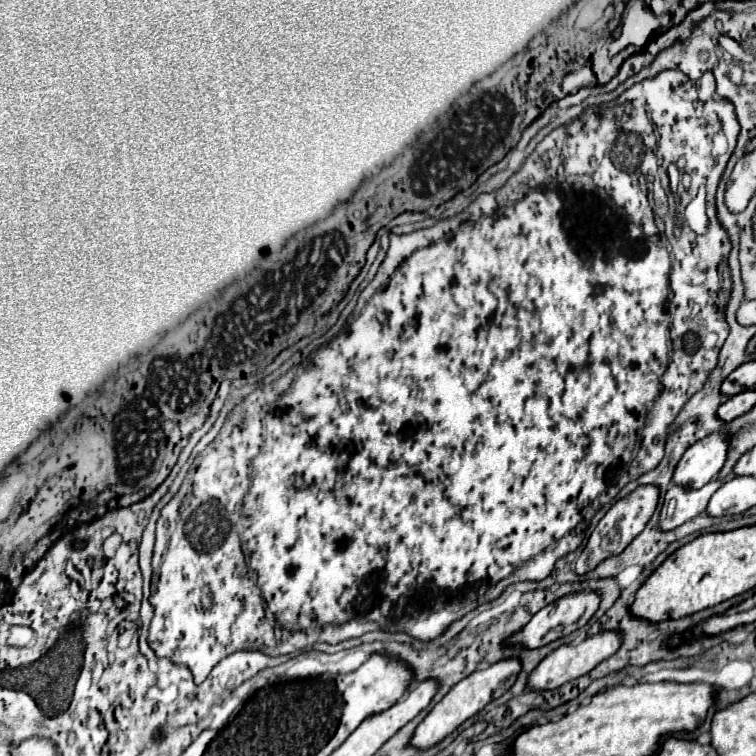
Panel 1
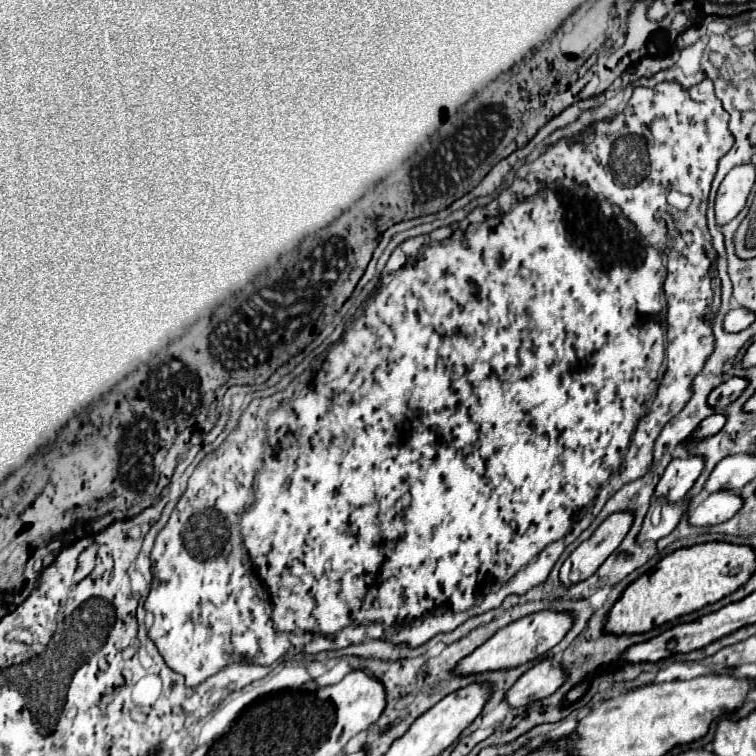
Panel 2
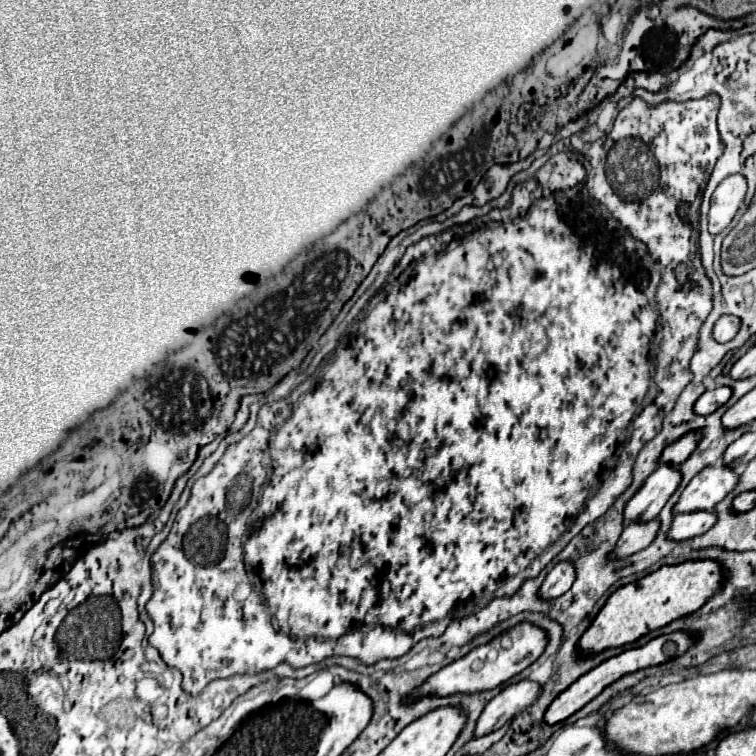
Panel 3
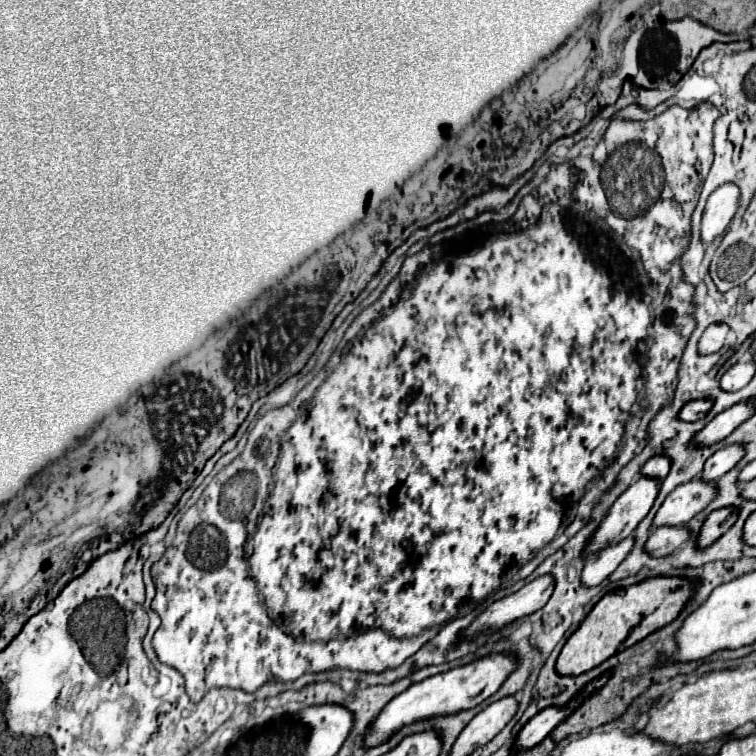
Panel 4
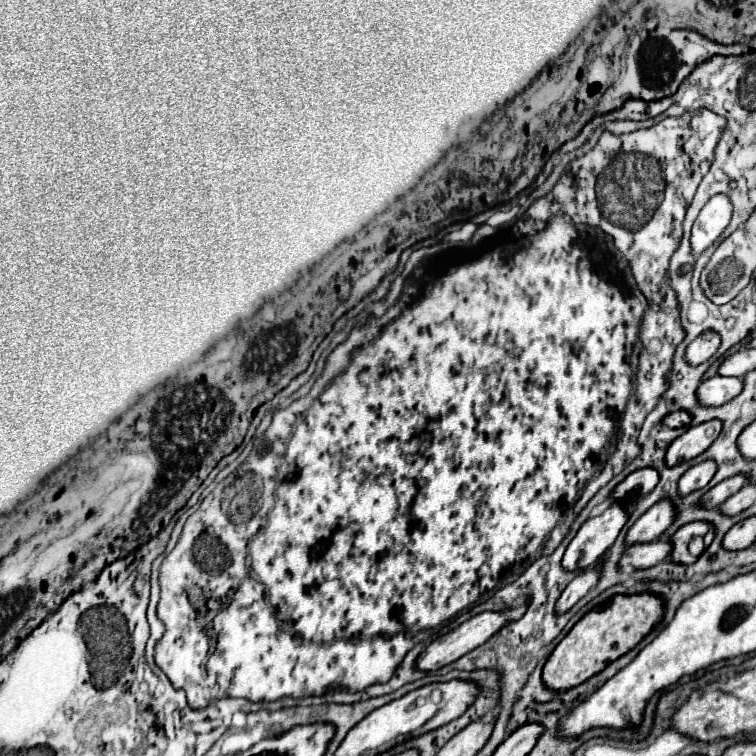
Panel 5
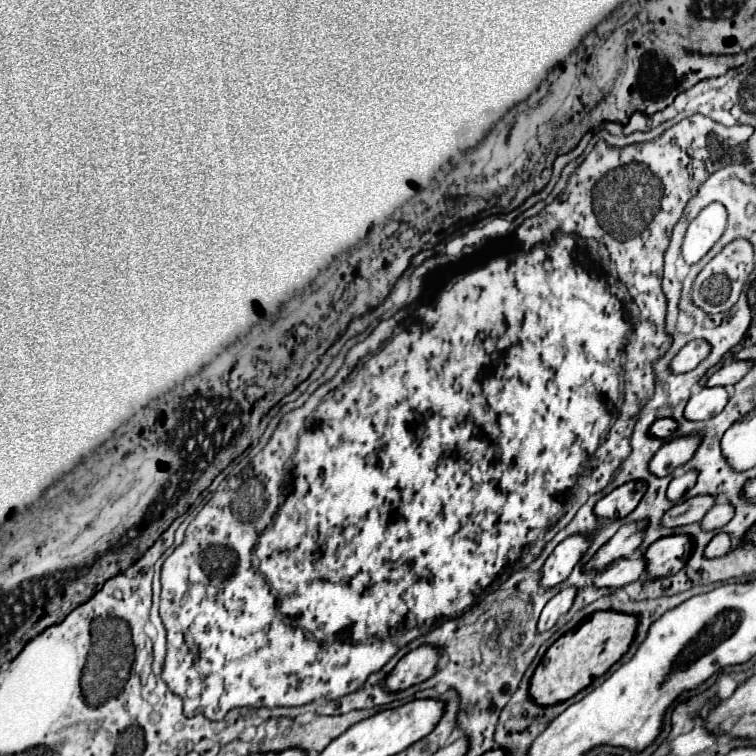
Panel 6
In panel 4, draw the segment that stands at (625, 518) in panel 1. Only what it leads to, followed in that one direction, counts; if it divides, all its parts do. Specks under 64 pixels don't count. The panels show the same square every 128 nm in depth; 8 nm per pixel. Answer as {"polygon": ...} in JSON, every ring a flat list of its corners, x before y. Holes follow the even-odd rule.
{"polygon":[[544,574,538,576,536,580,532,580,530,584,522,586,518,592,504,596,502,600,496,600,494,604,490,604,474,622,472,628,468,628,468,632,464,632,464,636,474,636,478,632,480,626,488,624,490,630,502,628,506,624,510,624,516,618,522,618,526,614,532,614,536,610,540,610,552,596,554,592,554,576,552,574]]}

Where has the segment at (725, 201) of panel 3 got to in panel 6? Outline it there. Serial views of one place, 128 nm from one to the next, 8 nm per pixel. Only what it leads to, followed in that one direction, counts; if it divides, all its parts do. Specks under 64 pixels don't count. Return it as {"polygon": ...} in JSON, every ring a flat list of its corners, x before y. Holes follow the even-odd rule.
{"polygon":[[720,202,708,204,688,226,684,244,682,244,682,256,686,264,696,264,724,234,728,222,726,206]]}

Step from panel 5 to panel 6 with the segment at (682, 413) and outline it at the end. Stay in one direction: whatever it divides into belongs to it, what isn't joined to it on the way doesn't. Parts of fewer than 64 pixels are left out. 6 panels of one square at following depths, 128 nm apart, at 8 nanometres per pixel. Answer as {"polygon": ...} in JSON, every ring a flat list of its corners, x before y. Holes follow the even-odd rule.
{"polygon":[[658,418,658,420,652,424,650,432,652,432,654,436,658,436,658,438,668,438,668,436,674,434,676,428,678,428,678,422,676,422,674,418]]}

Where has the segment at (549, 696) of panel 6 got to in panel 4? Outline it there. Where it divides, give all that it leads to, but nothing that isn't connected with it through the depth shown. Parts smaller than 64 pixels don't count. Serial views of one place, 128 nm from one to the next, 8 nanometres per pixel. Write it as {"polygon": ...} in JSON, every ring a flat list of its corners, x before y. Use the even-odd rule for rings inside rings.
{"polygon":[[654,576,646,578,622,592,608,592,586,616,580,628,564,644,556,670,576,676,580,672,592,670,612,654,634,646,654,630,670,624,682,612,686,602,694,594,694,582,684,576]]}

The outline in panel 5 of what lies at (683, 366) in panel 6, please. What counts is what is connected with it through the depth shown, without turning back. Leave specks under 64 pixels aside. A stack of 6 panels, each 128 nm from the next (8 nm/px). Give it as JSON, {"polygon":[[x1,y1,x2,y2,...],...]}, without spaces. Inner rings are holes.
{"polygon":[[706,330,688,346,686,360,692,366,698,366,698,364,706,362,708,358,712,358,718,348,720,348,720,334,714,330]]}

